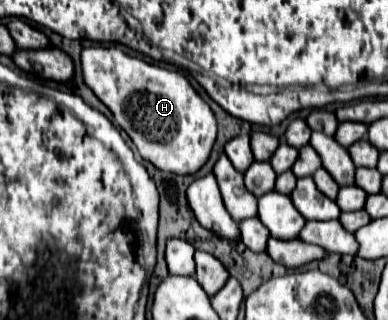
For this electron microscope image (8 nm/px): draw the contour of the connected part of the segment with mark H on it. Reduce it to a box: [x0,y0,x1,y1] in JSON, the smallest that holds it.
[81,45,217,175]

